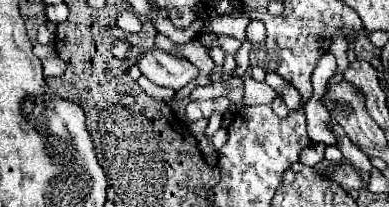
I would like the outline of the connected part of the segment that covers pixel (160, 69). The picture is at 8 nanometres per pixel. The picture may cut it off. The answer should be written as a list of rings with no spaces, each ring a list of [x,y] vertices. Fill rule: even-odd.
[[[158,48],[138,54],[136,64],[148,80],[172,90],[180,90],[198,76],[198,68],[192,62]]]

